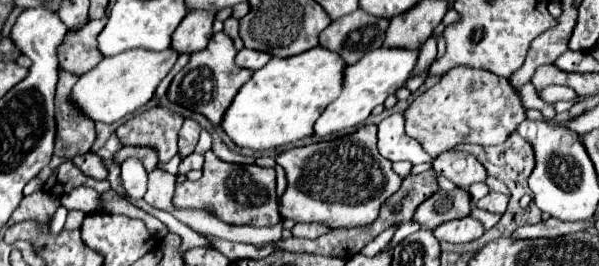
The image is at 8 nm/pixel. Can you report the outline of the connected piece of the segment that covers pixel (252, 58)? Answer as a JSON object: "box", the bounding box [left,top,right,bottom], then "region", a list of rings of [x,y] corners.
{"box":[235,47,271,71],"region":[[[245,47],[245,49],[241,49],[241,51],[237,53],[235,63],[237,63],[239,67],[257,71],[257,69],[261,69],[269,59],[271,59],[271,55],[265,55],[263,51],[249,51],[249,49]]]}

